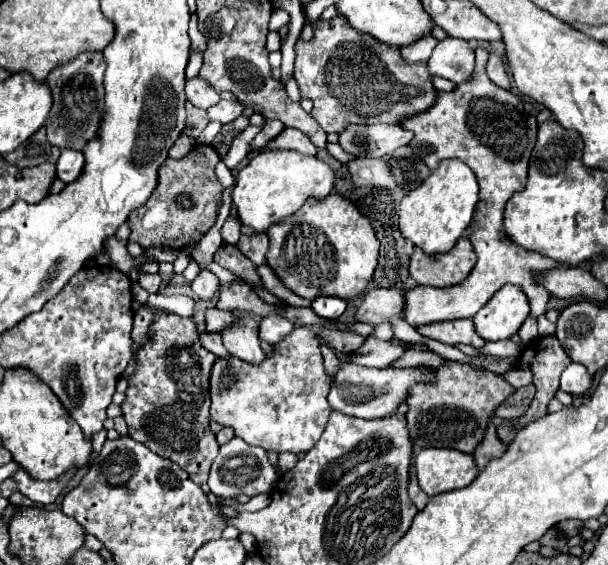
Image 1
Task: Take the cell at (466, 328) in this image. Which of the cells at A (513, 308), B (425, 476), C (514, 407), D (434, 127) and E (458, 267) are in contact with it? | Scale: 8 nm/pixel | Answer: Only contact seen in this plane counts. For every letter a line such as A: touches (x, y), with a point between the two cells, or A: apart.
A: touches (476, 331)
B: apart
C: apart
D: touches (444, 321)
E: apart

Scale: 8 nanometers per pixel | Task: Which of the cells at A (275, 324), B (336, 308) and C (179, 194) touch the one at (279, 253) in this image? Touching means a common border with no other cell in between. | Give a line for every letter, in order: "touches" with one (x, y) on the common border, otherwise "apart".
A: apart
B: touches (330, 295)
C: apart

